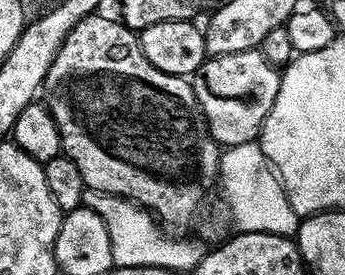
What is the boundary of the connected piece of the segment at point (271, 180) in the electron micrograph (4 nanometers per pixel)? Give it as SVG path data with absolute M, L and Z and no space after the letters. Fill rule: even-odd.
M259 142L233 147L225 147L220 152L219 190L224 190L224 199L228 202L228 211L236 222L237 232L274 233L275 235L295 236L300 226L301 216L294 213L286 197L280 177L272 168L272 162L260 148Z

